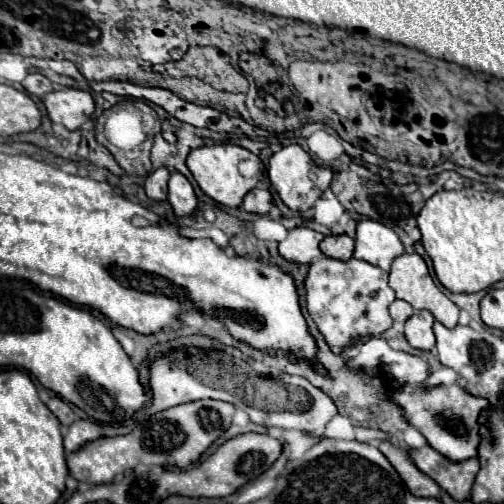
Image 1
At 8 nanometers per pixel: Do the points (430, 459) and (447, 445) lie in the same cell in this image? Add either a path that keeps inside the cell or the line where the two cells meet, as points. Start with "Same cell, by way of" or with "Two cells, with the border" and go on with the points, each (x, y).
Two cells, with the border (428, 443), (437, 452), (455, 462), (478, 457)

